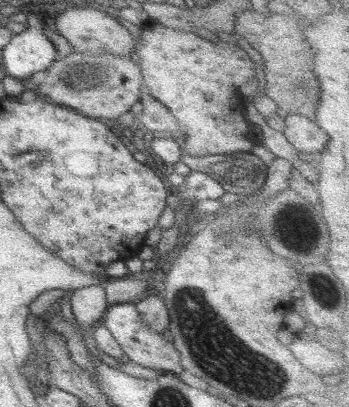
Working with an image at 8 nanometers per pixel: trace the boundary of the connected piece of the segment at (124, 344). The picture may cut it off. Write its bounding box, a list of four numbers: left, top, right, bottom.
[100,302,183,375]

